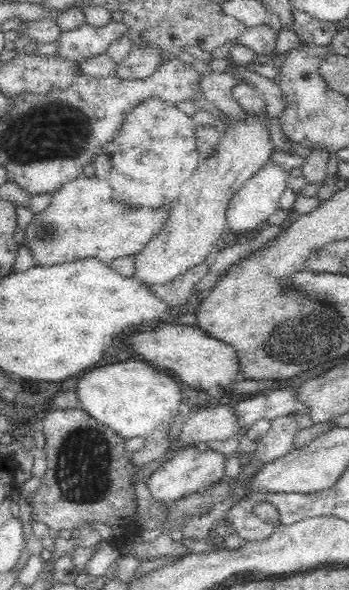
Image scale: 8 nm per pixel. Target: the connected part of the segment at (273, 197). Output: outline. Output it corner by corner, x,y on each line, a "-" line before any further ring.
270,161
257,174
246,181
228,205
225,214
225,231
247,236
253,235
259,228
264,227
269,217
279,209
280,197
287,188
288,174
290,172

